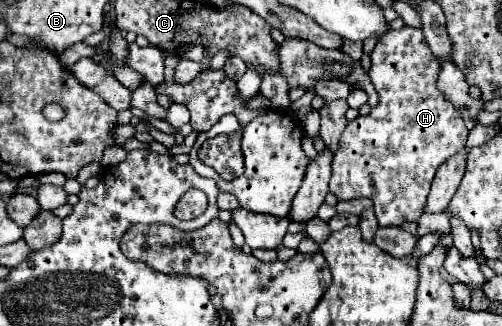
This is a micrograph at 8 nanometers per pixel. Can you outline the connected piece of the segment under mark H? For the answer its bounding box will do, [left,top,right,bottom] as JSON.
[330,26,468,226]

